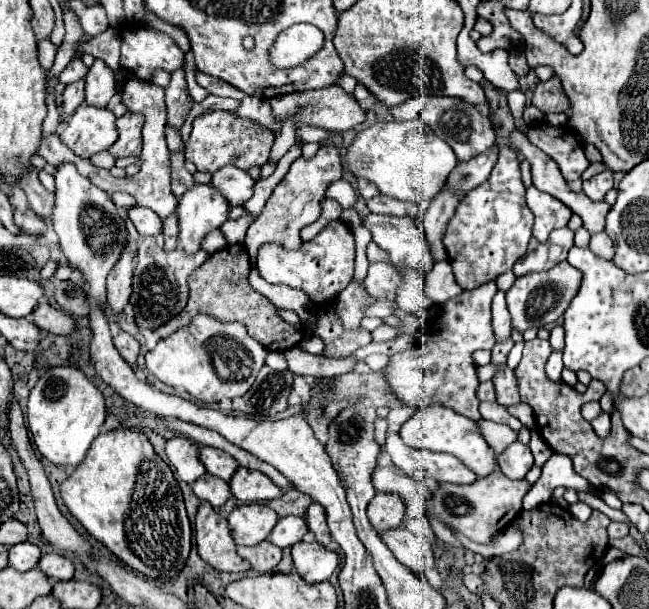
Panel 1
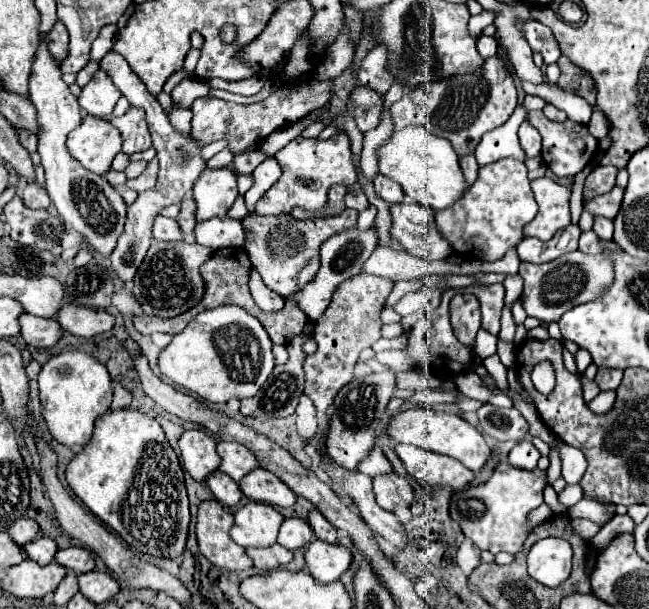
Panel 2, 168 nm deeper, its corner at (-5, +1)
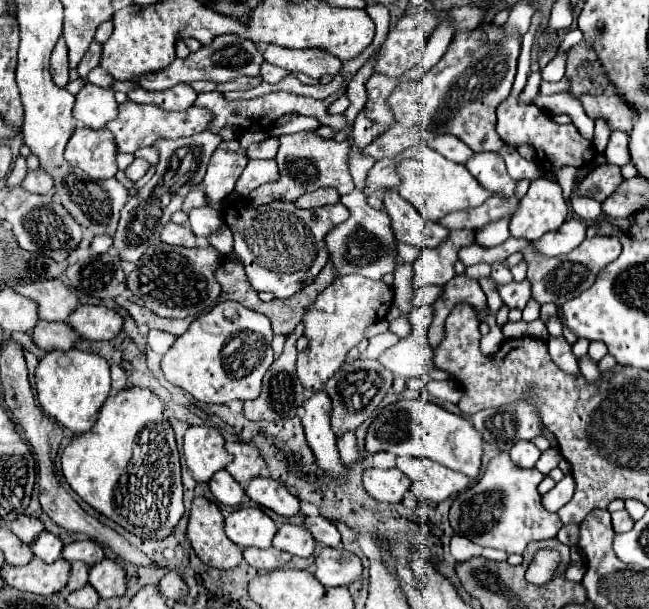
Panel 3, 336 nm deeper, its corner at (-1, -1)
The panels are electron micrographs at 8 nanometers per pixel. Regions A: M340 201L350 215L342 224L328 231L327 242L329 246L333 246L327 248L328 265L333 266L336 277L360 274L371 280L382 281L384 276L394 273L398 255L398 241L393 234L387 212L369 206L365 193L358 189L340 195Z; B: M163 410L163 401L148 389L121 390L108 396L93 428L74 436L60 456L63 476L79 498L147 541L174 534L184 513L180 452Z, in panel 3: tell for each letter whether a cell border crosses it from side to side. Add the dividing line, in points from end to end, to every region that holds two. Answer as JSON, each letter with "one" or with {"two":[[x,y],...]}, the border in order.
{"A":"one","B":"one"}

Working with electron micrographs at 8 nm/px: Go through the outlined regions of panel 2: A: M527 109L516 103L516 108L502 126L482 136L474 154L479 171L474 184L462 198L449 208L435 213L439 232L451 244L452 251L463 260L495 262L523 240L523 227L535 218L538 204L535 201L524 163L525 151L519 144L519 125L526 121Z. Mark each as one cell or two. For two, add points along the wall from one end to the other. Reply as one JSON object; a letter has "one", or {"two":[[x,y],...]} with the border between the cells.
{"A":{"two":[[523,161],[512,157],[505,157],[480,167]]}}

